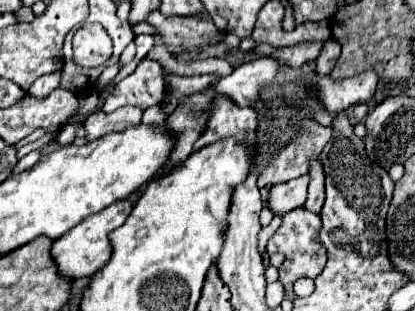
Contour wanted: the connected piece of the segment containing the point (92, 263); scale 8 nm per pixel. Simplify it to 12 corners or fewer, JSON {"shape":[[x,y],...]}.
{"shape":[[121,199],[55,239],[51,253],[73,279],[113,255],[109,233],[133,201]]}

